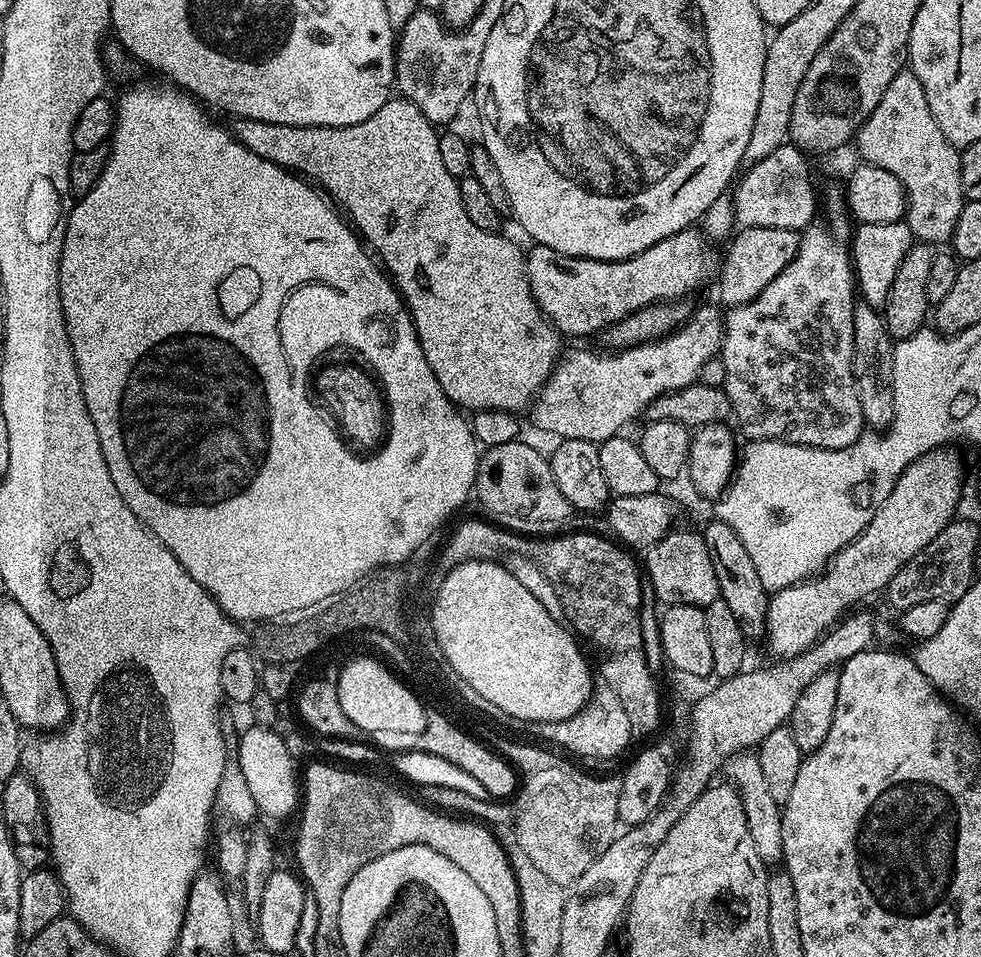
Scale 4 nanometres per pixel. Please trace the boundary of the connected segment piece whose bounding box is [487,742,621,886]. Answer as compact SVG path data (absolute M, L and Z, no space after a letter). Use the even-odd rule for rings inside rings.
M528 742L516 743L520 744L508 744L502 752L522 773L522 783L514 798L487 805L492 815L491 823L497 833L519 841L524 852L538 869L551 877L551 881L571 886L586 866L616 840L621 827L618 814L620 780L612 776L605 780L600 776L587 776L574 765L551 756L544 748L531 748L524 744Z

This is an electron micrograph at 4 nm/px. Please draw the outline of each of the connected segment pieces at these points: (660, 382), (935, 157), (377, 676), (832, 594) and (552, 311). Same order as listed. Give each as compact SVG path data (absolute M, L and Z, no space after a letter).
M708 304L705 308L697 307L676 331L660 340L648 340L645 344L636 344L632 348L607 350L608 352L587 352L584 348L576 348L573 352L565 351L556 361L556 369L540 389L538 399L531 405L533 422L542 431L549 432L560 440L589 440L597 446L603 440L621 435L627 429L624 427L635 416L647 413L650 402L697 383L706 362L717 359L720 343L724 341L724 316L719 312L721 309L713 304Z
M910 70L897 74L886 86L886 94L874 106L870 118L858 129L854 145L860 151L859 159L882 170L890 170L906 193L906 223L913 237L925 244L944 246L954 234L958 214L965 204L962 194L961 149L948 141L946 134L930 114L926 90Z
M360 656L340 668L337 692L342 714L346 714L346 718L350 718L361 733L367 734L371 728L396 728L400 733L416 732L420 724L427 724L427 711L425 706L420 705L419 698L394 673L388 672L386 665L368 656Z
M952 446L935 448L906 466L894 490L890 490L890 498L878 506L878 514L870 518L866 530L832 557L823 572L771 593L766 645L776 655L773 657L791 660L812 647L849 609L856 606L851 604L875 592L883 593L890 578L894 578L894 574L898 574L898 570L902 570L918 550L930 546L930 542L942 534L949 520L957 515L956 507L964 492L964 464L956 451Z
M696 226L670 234L670 238L654 242L650 250L642 250L642 254L625 260L587 260L558 254L550 246L536 244L526 252L528 281L544 317L557 332L565 337L588 336L591 332L603 333L646 306L679 301L707 280L715 281L722 256L708 247L709 241Z

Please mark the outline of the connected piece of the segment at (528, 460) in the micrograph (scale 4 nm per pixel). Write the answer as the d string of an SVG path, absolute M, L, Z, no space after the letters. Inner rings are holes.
M517 438L514 442L506 442L506 446L494 446L487 449L479 457L476 465L476 482L474 485L475 499L480 499L480 504L489 512L491 519L497 525L508 530L519 530L527 524L549 524L556 528L568 520L568 515L573 515L574 509L566 502L566 494L558 490L558 482L554 482L552 465L549 457L544 456L536 448L523 444L523 439Z

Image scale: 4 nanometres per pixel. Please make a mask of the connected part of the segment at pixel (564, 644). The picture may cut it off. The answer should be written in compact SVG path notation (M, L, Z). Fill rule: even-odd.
M493 559L466 561L456 566L440 588L435 589L430 619L432 632L450 666L470 688L482 694L486 702L498 706L505 716L513 716L528 724L558 722L588 707L593 694L594 672L585 649L557 617L548 613L548 605L530 594L530 590L526 590L503 563Z

